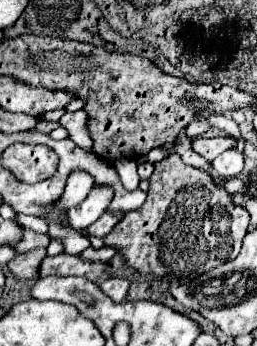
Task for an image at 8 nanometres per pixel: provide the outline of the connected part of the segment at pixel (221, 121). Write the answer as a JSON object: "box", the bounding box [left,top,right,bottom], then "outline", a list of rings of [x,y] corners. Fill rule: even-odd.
{"box":[208,115,240,139],"outline":[[[210,115],[208,121],[212,126],[218,127],[227,135],[236,139],[240,138],[240,130],[238,124],[228,115]]]}

